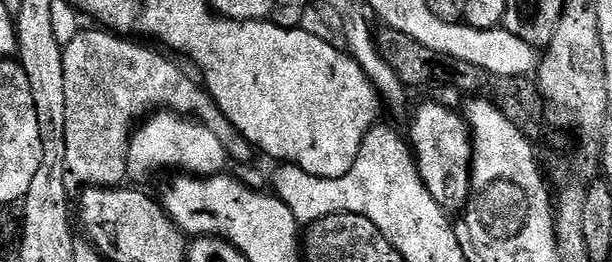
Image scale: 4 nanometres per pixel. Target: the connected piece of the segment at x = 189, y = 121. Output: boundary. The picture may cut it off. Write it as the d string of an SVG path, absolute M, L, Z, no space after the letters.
M165 109L146 118L134 130L129 141L128 174L145 175L148 171L159 170L160 167L186 167L189 170L186 172L208 177L226 170L225 159L227 160L225 146L213 128L196 118Z

